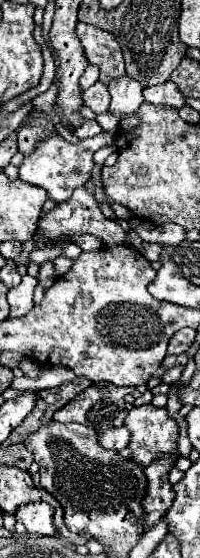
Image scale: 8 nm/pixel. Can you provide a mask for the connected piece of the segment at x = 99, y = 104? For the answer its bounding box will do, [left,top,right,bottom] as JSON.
[83,81,109,113]

